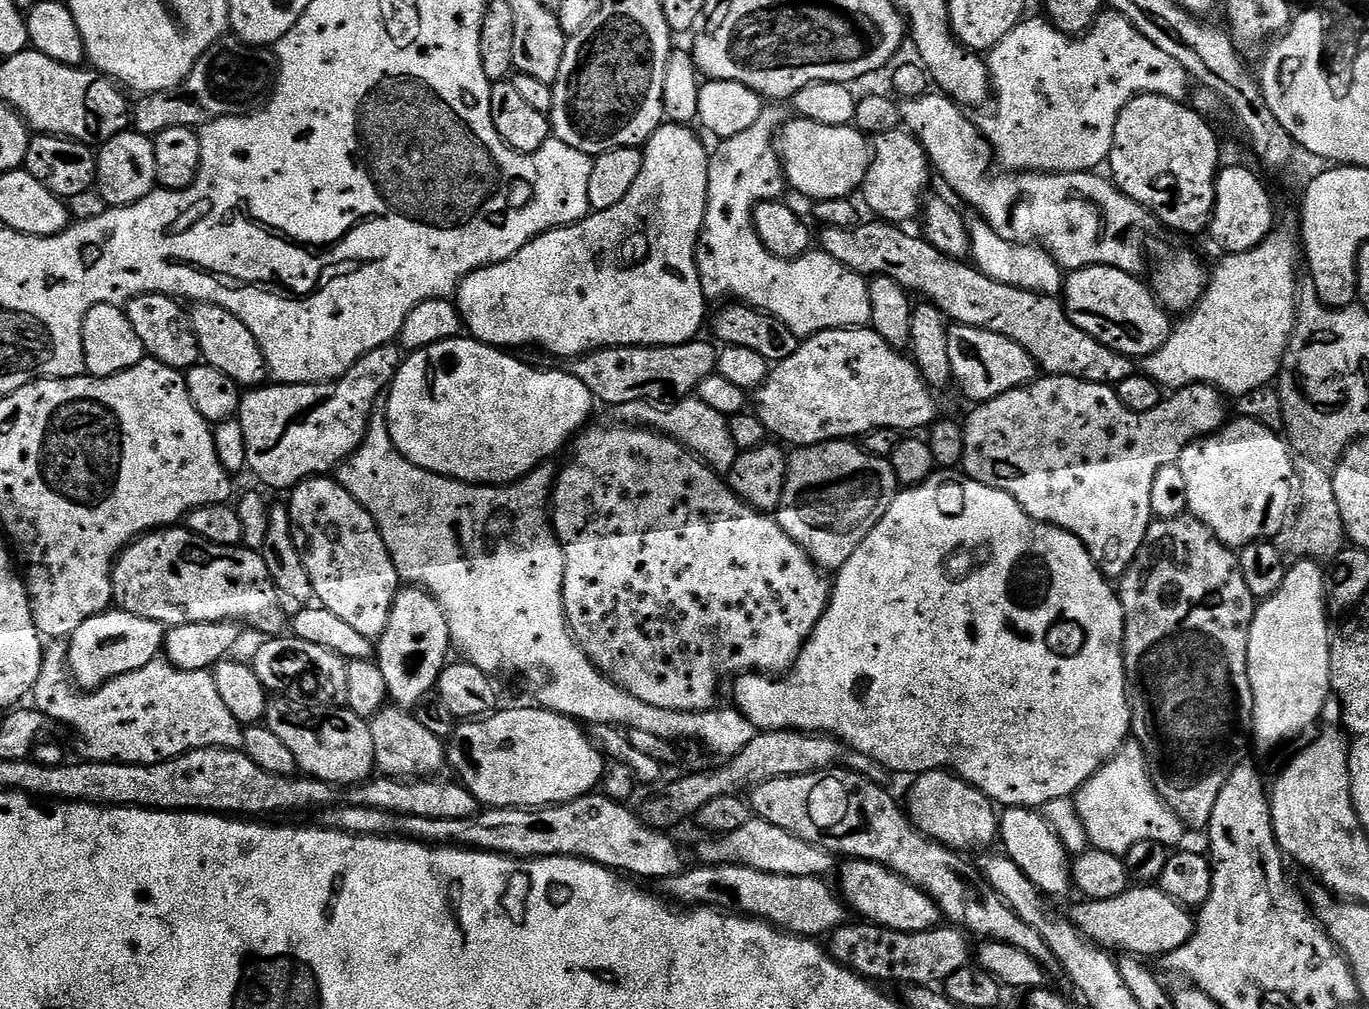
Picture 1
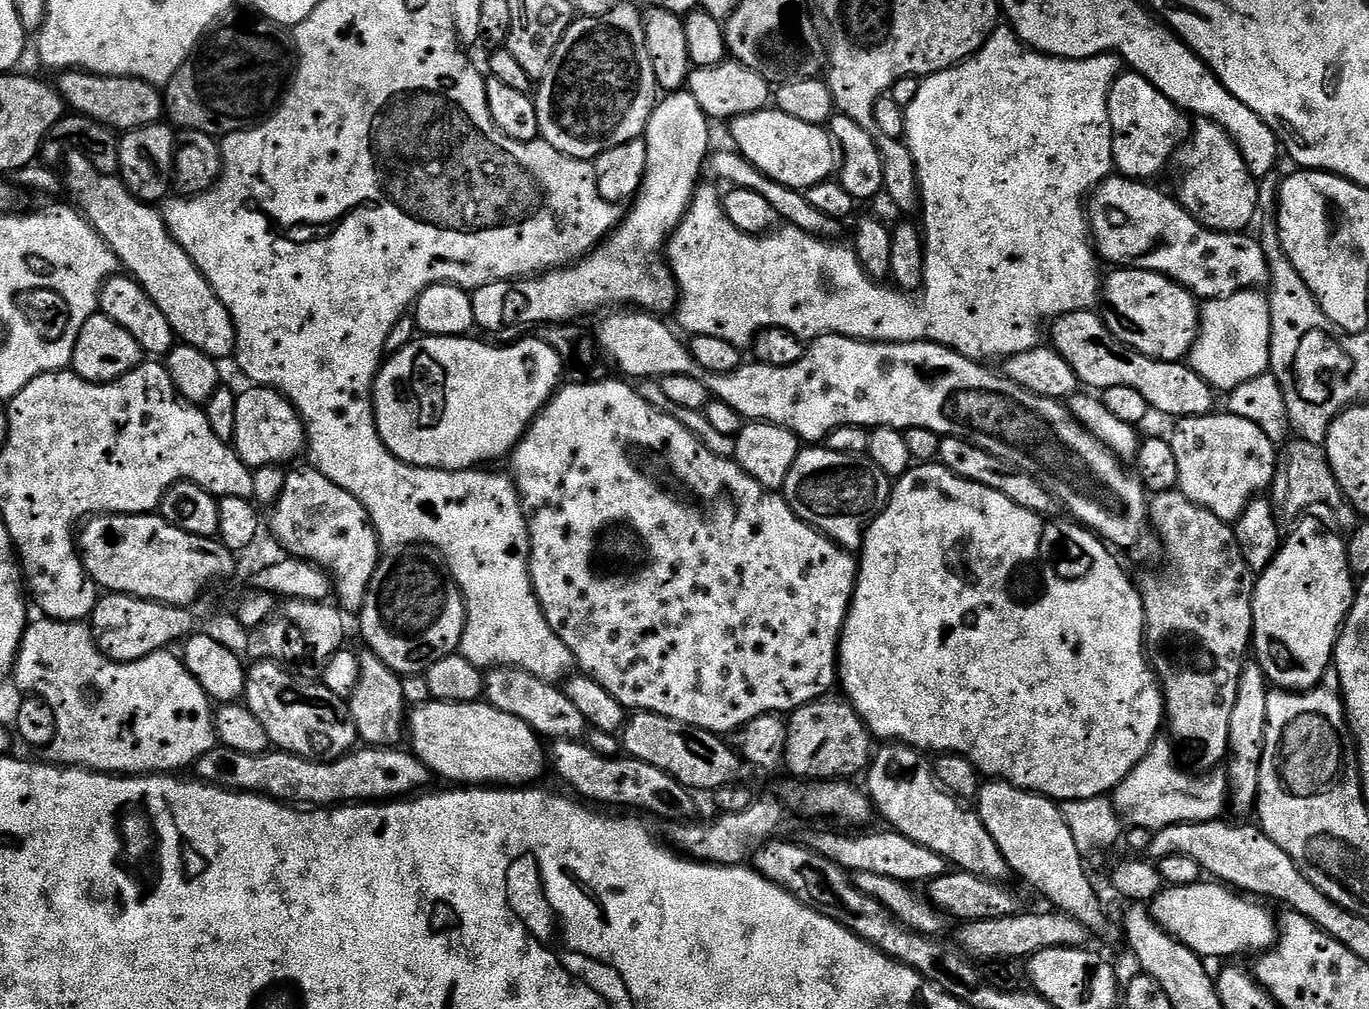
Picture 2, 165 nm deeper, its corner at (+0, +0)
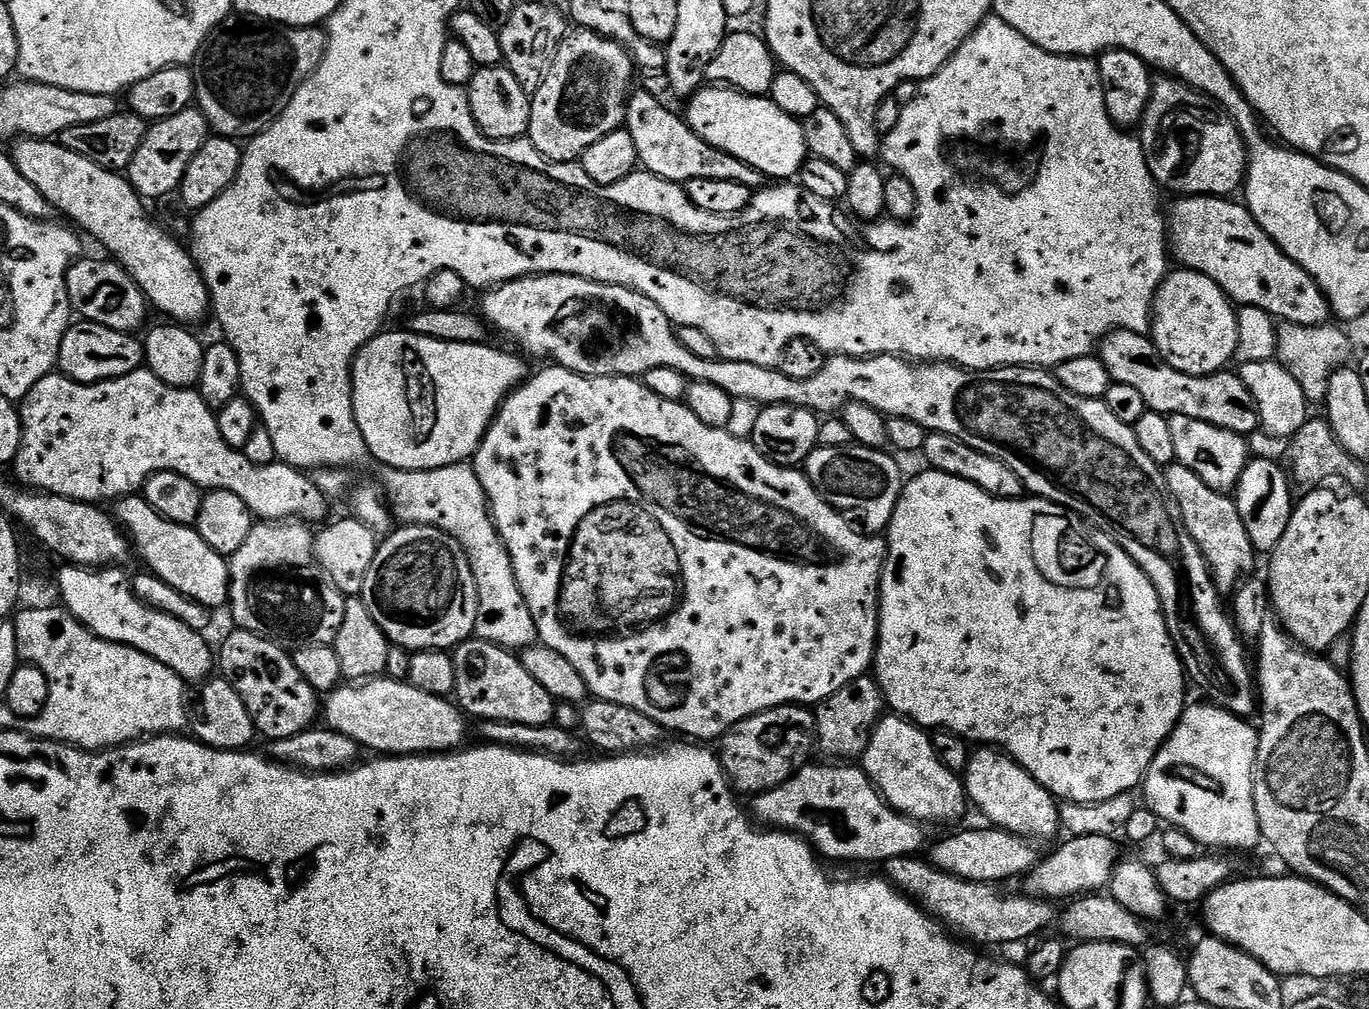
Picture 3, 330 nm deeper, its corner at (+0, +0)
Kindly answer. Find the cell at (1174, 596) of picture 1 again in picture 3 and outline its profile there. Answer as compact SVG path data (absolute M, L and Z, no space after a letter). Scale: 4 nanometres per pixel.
M1165 464L1162 471L1168 494L1178 506L1190 538L1198 542L1198 550L1202 550L1206 558L1208 571L1212 573L1212 582L1217 591L1221 594L1235 592L1240 581L1251 573L1248 571L1255 566L1258 559L1256 547L1250 542L1250 534L1246 534L1242 514L1238 514L1235 499L1227 492L1219 492L1206 486L1206 482L1202 482L1202 478L1194 474L1194 470L1181 464Z

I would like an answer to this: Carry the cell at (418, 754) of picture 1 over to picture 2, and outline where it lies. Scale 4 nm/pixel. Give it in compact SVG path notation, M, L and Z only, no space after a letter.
M364 650L359 653L360 677L354 694L347 701L357 737L365 745L373 748L390 748L401 743L406 736L406 717L409 705L404 703L402 694L403 679L397 672L390 670L378 654Z

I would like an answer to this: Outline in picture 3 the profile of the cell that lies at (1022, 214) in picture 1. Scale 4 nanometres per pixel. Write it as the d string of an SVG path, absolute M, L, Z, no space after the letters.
M1186 196L1177 199L1172 212L1167 213L1166 227L1170 241L1170 252L1181 260L1183 267L1190 272L1201 272L1213 280L1228 299L1246 308L1266 310L1280 322L1319 328L1330 320L1328 297L1312 280L1312 276L1298 262L1294 262L1258 226L1258 222L1248 213L1243 203L1222 196Z

